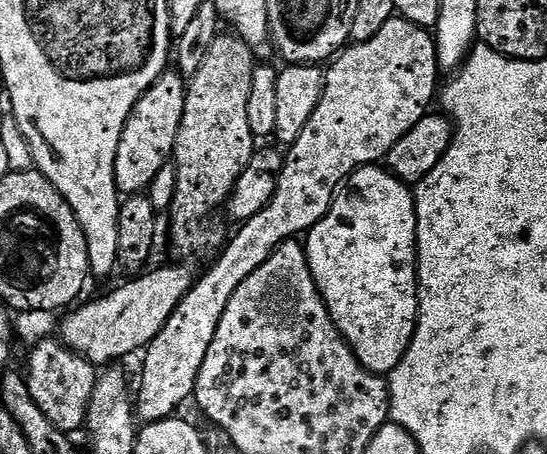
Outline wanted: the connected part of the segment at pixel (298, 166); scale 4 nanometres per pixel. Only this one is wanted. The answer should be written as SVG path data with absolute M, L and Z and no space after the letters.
M403 18L386 22L370 42L345 47L327 65L322 102L287 149L274 198L266 210L239 225L240 233L223 245L216 265L197 279L170 314L166 326L143 349L144 369L140 372L140 393L134 396L134 411L144 424L175 417L179 413L176 411L193 399L206 350L214 342L218 322L222 322L234 290L274 254L279 244L311 230L332 209L332 201L348 177L359 168L383 161L394 142L414 122L429 115L428 107L438 96L436 72L433 33Z

